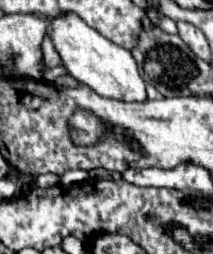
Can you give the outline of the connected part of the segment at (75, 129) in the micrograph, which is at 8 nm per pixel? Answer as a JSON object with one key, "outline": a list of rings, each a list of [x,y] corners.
{"outline":[[[75,110],[69,116],[69,134],[71,134],[73,144],[77,144],[77,146],[95,146],[95,144],[99,144],[101,138],[105,138],[109,134],[111,138],[117,138],[125,146],[129,146],[133,150],[141,150],[141,146],[125,132],[125,128],[107,124],[89,110]]]}

